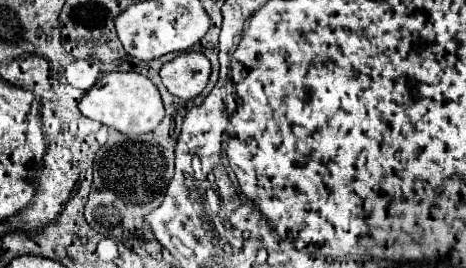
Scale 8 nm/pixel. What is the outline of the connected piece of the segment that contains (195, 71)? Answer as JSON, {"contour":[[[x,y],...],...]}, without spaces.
{"contour":[[[188,51],[160,69],[164,87],[182,101],[190,101],[202,93],[210,77],[210,61],[200,51]]]}

